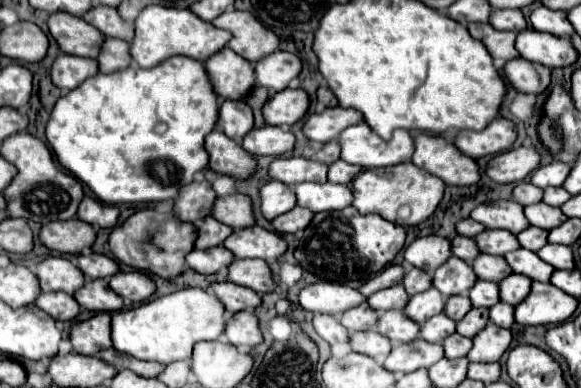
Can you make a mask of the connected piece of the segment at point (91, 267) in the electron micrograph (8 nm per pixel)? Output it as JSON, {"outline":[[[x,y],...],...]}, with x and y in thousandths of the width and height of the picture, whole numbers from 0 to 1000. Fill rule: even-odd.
{"outline":[[[153,655],[153,660],[133,660],[129,680],[136,686],[136,696],[146,706],[150,722],[164,722],[164,716],[188,716],[194,711],[194,701],[205,696],[201,675],[181,655]]]}

